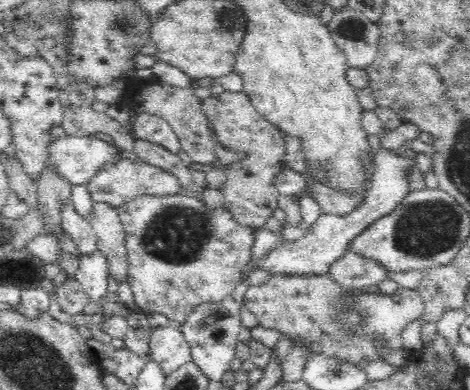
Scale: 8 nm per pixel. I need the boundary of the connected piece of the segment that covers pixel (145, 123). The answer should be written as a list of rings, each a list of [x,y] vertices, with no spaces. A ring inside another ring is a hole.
[[[138,112],[134,116],[132,133],[138,138],[144,138],[156,144],[163,144],[168,150],[178,153],[181,150],[180,139],[172,125],[159,114]]]

